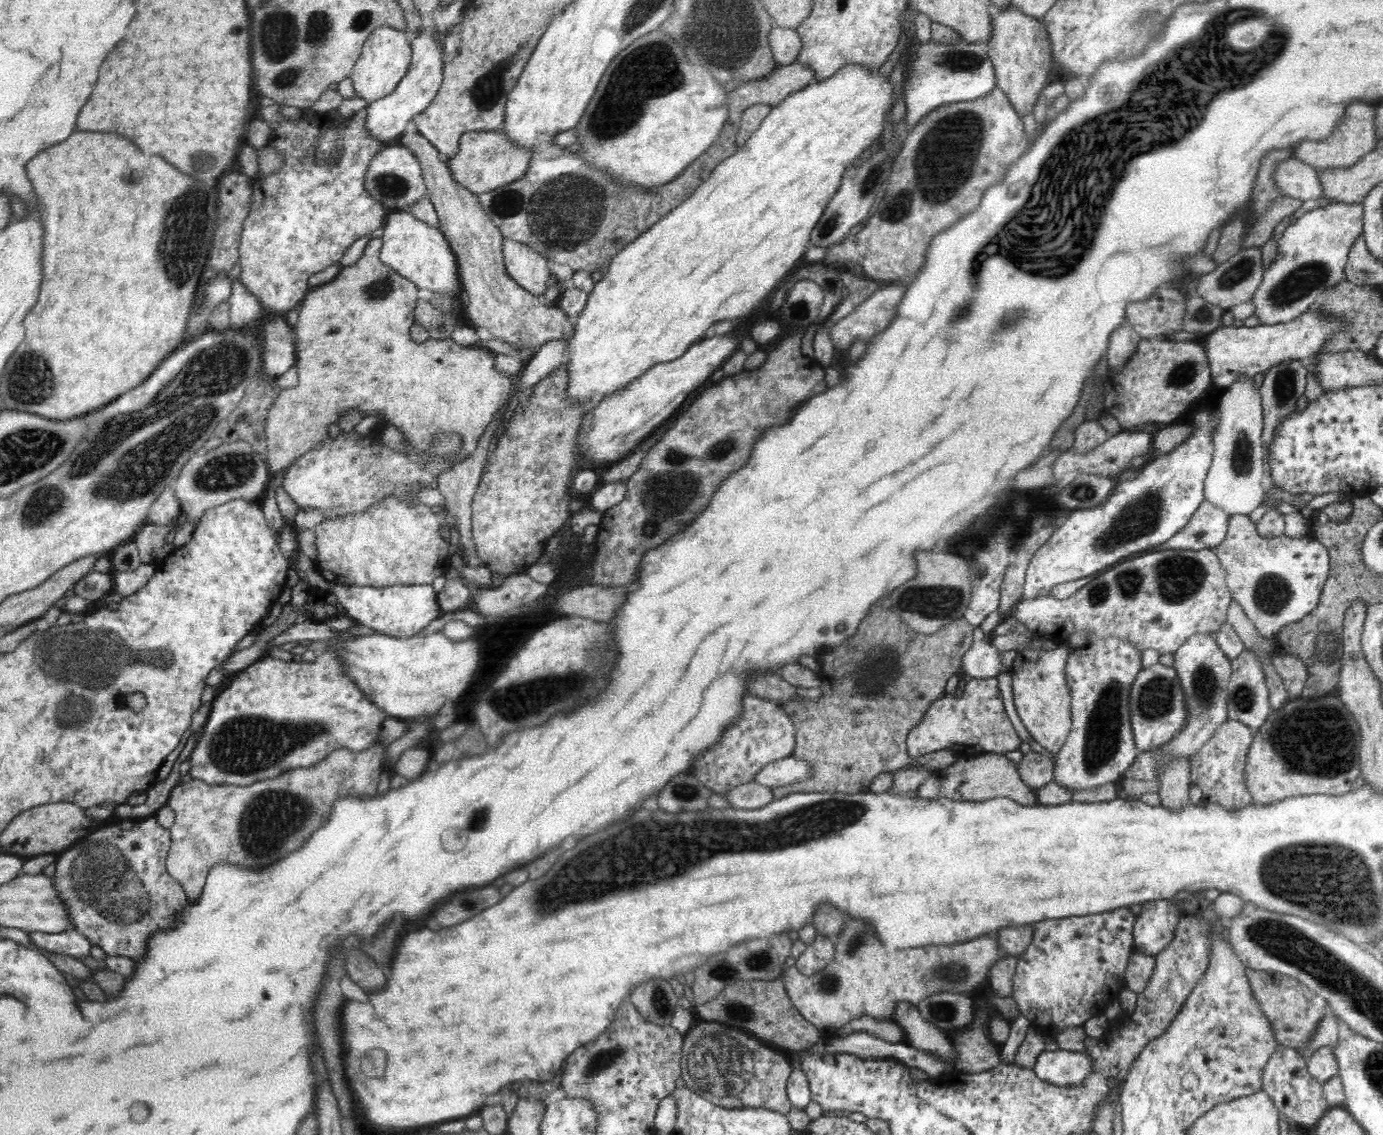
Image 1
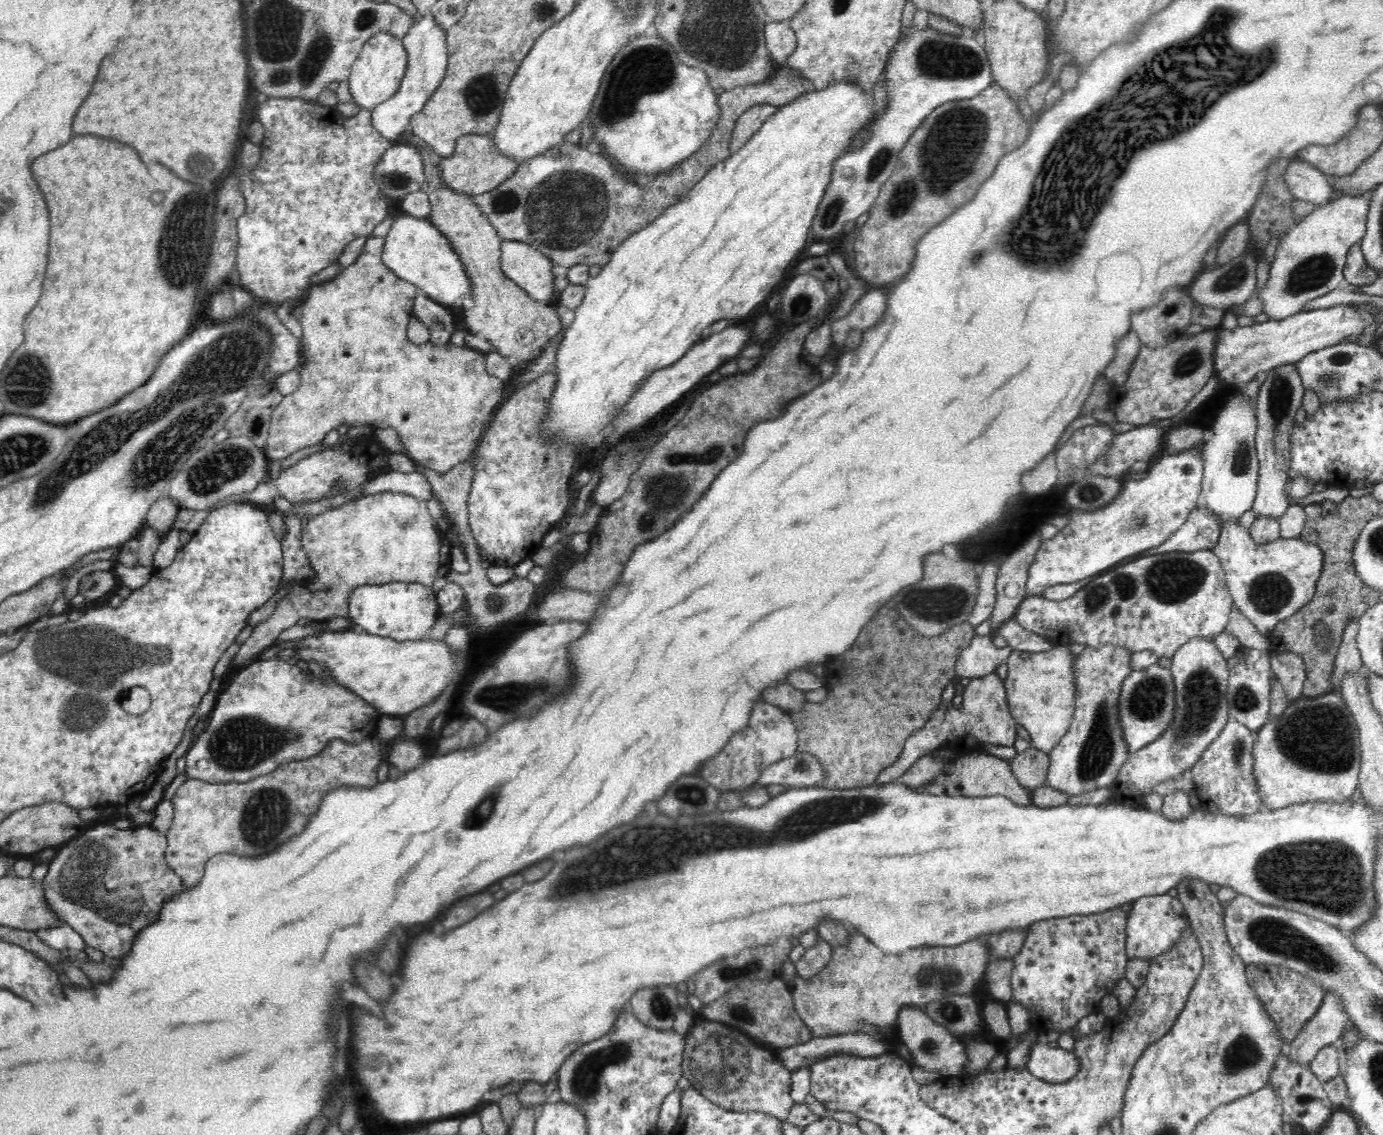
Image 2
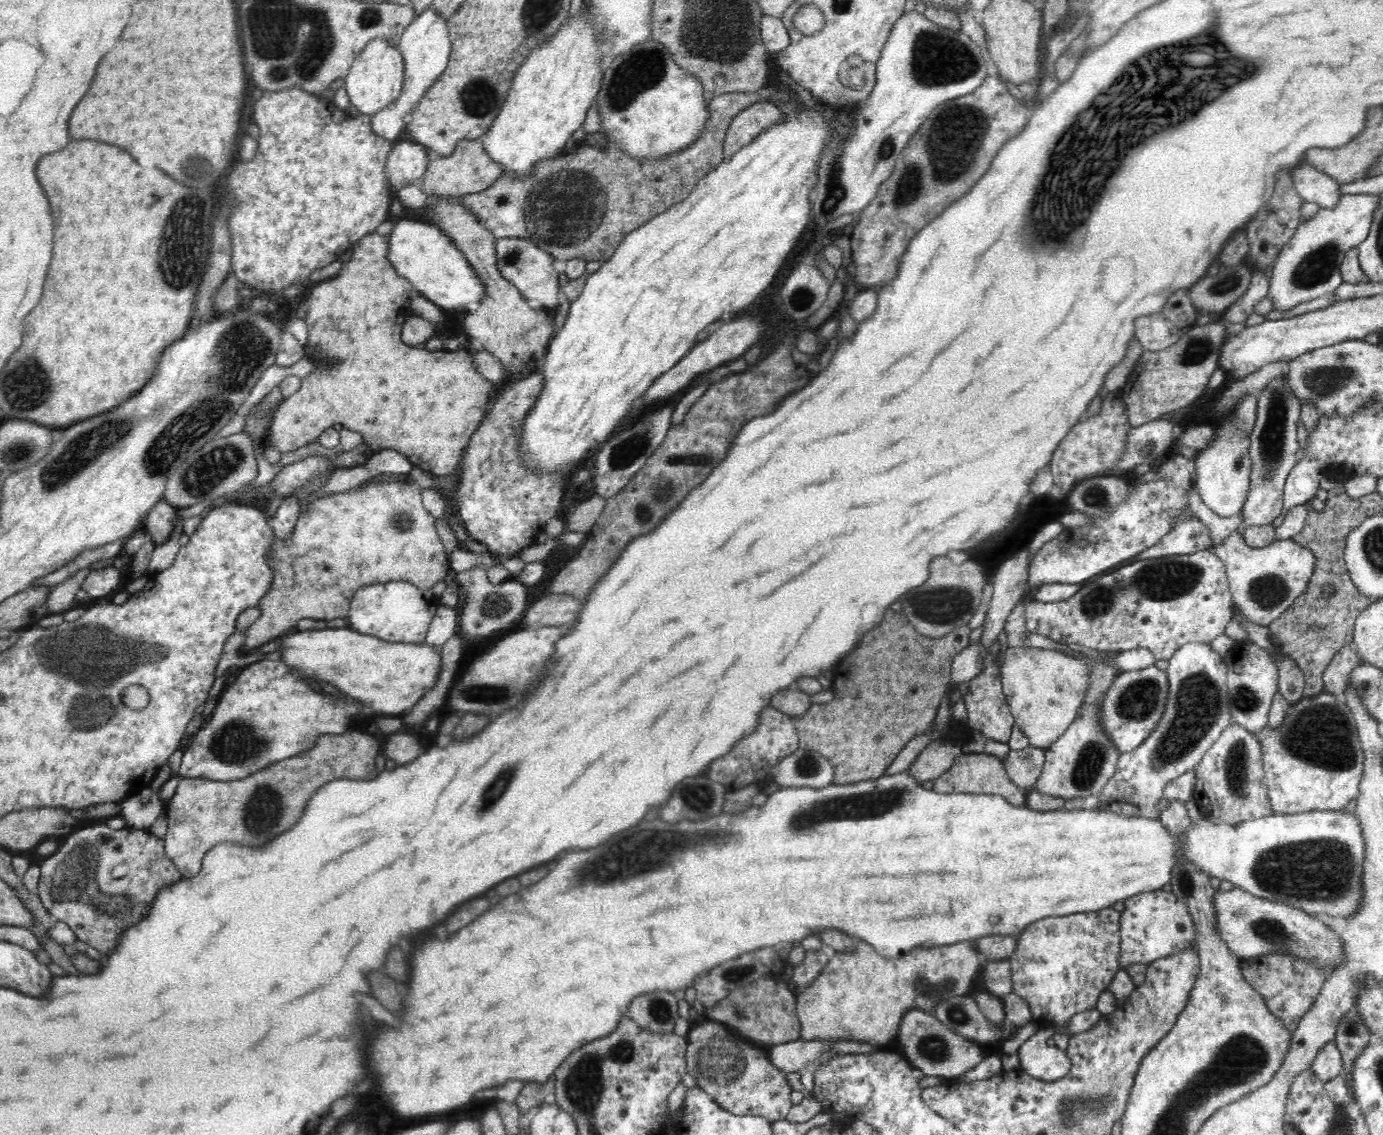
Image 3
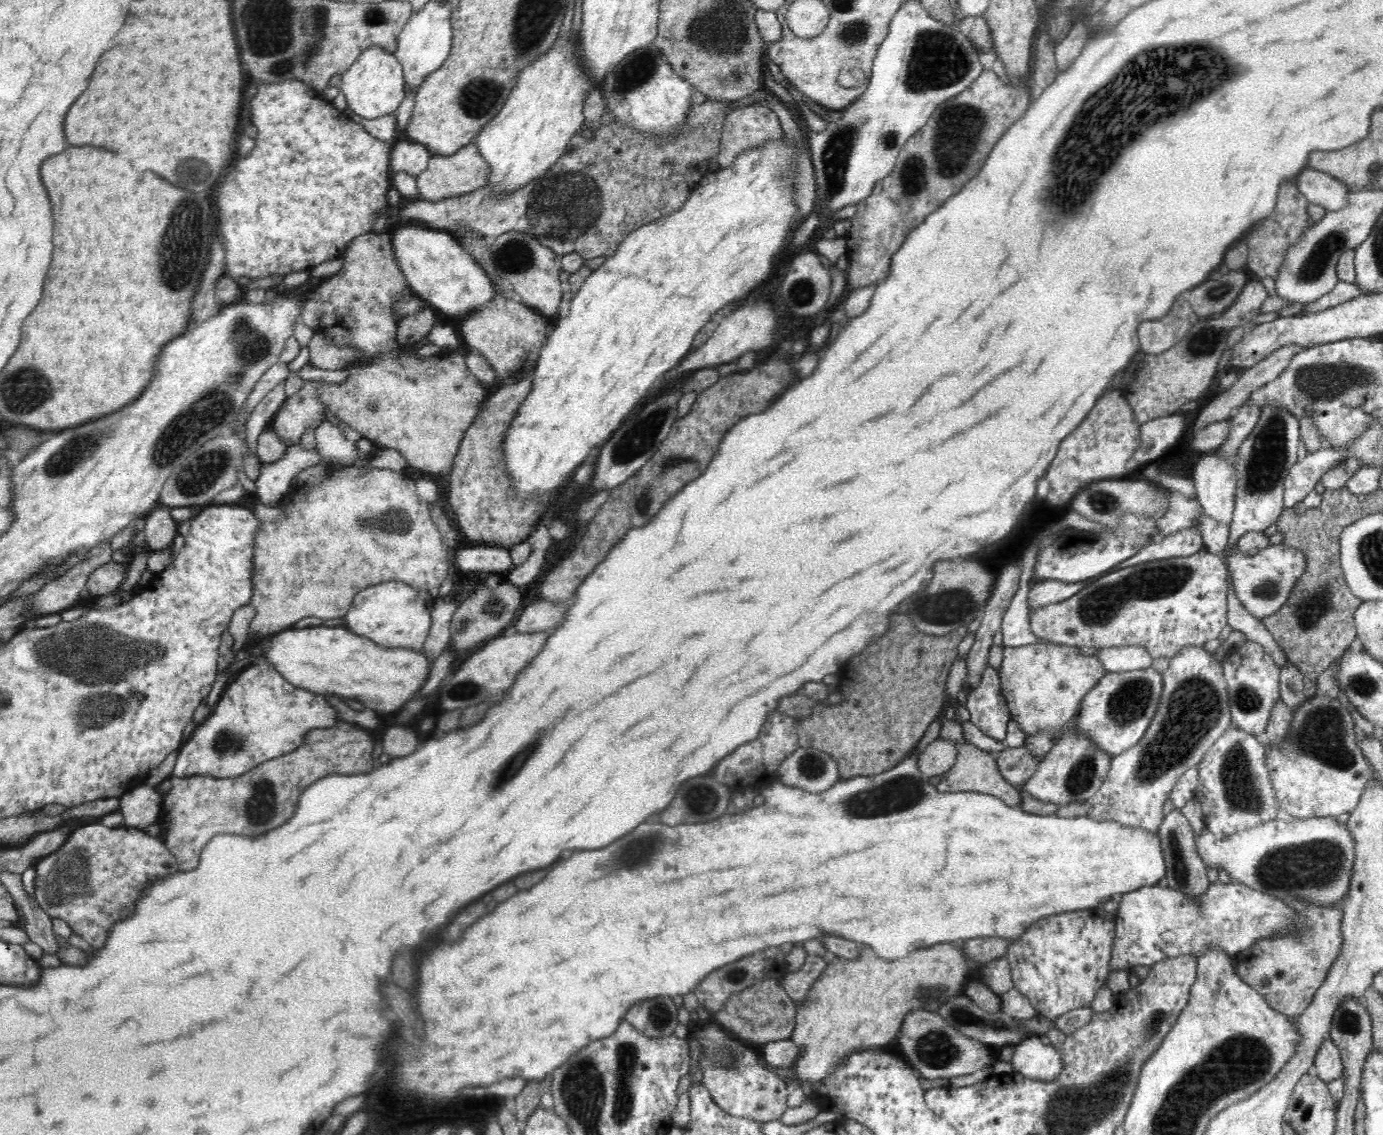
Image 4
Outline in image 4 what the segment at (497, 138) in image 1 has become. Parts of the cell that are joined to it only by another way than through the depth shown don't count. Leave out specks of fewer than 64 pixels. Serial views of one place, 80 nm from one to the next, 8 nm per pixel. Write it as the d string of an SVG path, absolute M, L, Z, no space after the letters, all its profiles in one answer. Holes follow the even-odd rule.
M473 143L462 146L460 150L450 156L432 155L428 168L414 177L420 198L427 201L439 201L477 191L486 187L488 178L488 163L483 160L478 147Z

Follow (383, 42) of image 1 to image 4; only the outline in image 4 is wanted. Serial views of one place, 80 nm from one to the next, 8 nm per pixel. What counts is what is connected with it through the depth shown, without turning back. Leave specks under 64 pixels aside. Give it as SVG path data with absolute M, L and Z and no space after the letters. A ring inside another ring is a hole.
M382 47L364 50L350 68L342 73L342 85L339 86L339 90L342 90L342 94L346 97L349 114L374 120L395 112L405 95L403 74L403 66L398 62L395 54Z

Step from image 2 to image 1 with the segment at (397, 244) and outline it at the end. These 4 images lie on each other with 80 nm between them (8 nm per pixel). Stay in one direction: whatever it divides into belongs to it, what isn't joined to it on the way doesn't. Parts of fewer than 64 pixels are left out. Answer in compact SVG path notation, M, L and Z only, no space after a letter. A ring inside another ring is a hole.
M406 210L389 214L383 227L385 231L381 237L380 260L384 264L410 279L426 295L439 292L460 296L462 284L457 260L438 228L426 224Z

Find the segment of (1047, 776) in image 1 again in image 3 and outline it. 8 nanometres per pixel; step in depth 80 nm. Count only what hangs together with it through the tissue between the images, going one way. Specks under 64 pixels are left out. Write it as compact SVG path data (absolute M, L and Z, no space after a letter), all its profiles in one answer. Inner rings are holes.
M1028 745L1022 750L1010 749L1005 758L1001 758L1008 778L1020 787L1028 790L1037 783L1045 761L1045 749Z

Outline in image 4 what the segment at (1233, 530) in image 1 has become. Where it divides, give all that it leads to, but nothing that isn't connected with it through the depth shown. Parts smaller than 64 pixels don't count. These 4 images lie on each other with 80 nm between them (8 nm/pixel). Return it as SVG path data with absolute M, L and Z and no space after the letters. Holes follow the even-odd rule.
M1282 543L1268 545L1254 556L1244 556L1233 548L1226 560L1235 594L1243 608L1258 620L1274 614L1290 596L1294 583L1305 571L1306 557L1297 548L1288 548Z

